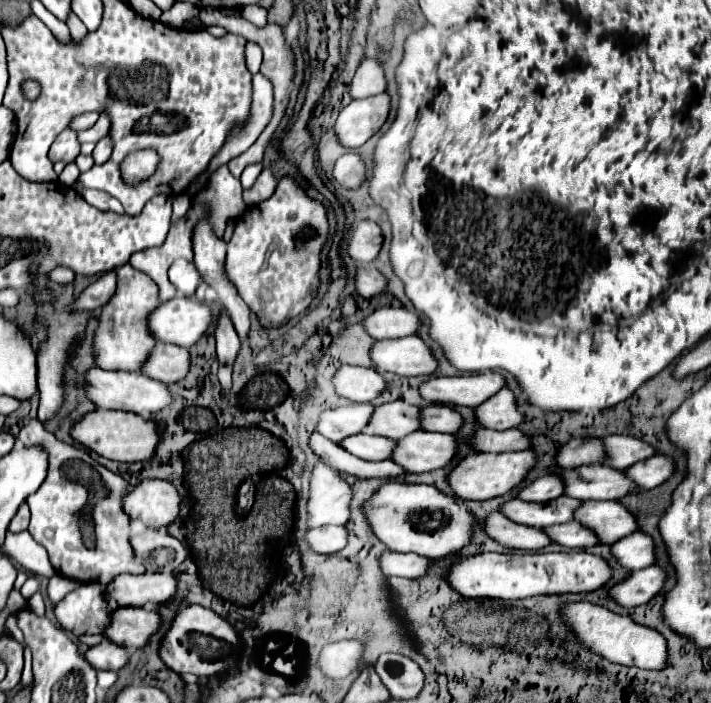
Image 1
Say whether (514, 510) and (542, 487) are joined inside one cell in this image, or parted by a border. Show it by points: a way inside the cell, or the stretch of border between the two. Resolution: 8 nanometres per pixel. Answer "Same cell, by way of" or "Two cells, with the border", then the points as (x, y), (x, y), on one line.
Two cells, with the border (517, 498), (519, 500), (524, 500), (525, 502), (545, 503), (550, 502), (551, 500), (555, 500), (555, 498), (559, 498), (559, 496), (562, 495)

